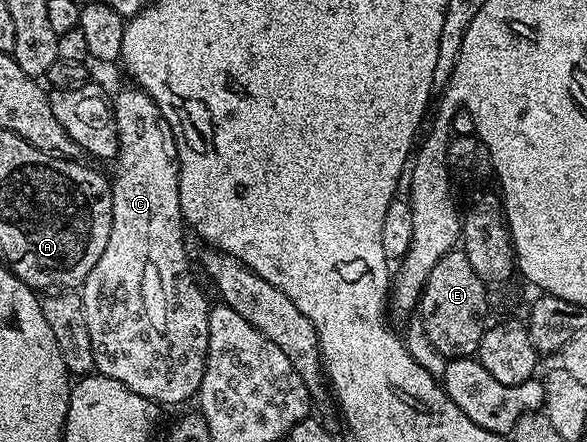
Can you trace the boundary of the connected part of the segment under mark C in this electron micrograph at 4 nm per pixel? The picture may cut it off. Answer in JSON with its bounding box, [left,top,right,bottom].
[81,84,209,406]

